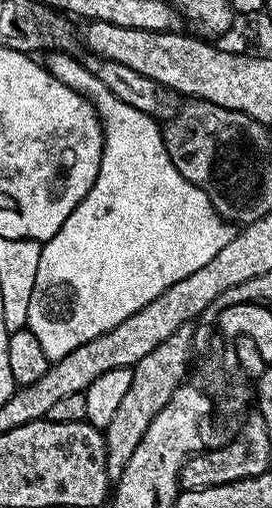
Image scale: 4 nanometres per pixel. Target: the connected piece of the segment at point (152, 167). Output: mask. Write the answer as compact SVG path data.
M59 48L52 52L54 54L43 58L45 69L51 72L51 76L55 76L55 80L67 84L67 88L71 88L76 94L82 94L97 109L97 115L103 120L105 147L95 184L87 192L85 199L71 212L71 216L67 216L67 220L59 228L59 232L55 232L55 236L41 247L39 273L35 275L35 288L31 292L31 308L27 308L27 320L29 321L27 329L35 336L35 340L39 340L50 363L58 362L69 352L75 352L75 348L79 348L81 344L87 344L89 340L95 340L97 336L111 332L117 324L123 324L123 320L127 320L127 316L131 316L135 312L139 312L139 308L151 304L151 300L155 300L164 290L171 288L171 284L191 276L191 272L199 272L199 268L203 268L203 264L208 264L209 261L215 260L215 256L219 256L220 250L228 244L231 237L230 227L225 219L218 214L205 192L187 181L179 172L179 168L175 168L175 164L171 164L171 156L165 147L165 135L158 119L139 112L139 108L131 108L131 104L123 104L123 100L119 100L119 96L115 96L111 92L111 88L107 88L107 84L103 84L103 80L99 80L99 76L95 76L89 71L80 57L78 59L72 58L69 52L64 52Z

